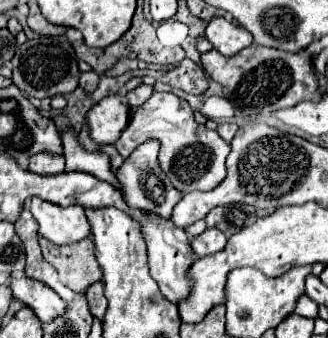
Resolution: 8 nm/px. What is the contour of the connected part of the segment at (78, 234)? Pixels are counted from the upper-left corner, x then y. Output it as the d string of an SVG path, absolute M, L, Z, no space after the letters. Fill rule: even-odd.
M32 197L30 211L38 221L38 233L56 245L80 241L90 235L90 223L82 205L60 207L40 197Z

